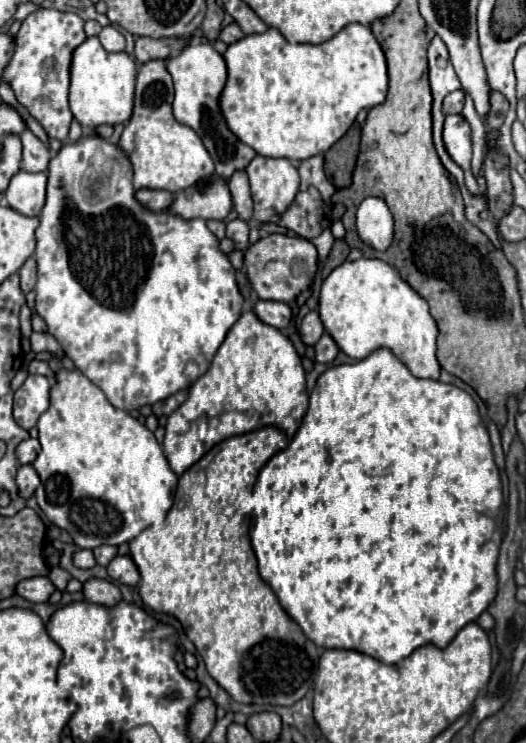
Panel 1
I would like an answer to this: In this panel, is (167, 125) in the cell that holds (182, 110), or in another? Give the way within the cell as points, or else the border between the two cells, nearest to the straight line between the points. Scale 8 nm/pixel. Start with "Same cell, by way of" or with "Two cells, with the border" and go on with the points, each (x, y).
Two cells, with the border (166, 59), (165, 66), (174, 84), (173, 116), (177, 119), (177, 122), (195, 130), (212, 158)

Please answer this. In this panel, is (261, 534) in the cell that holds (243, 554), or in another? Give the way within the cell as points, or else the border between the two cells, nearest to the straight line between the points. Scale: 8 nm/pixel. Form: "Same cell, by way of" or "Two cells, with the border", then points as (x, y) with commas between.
Two cells, with the border (251, 538), (261, 578), (273, 589), (281, 606), (292, 618)

